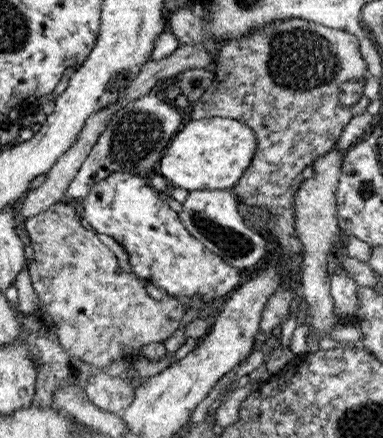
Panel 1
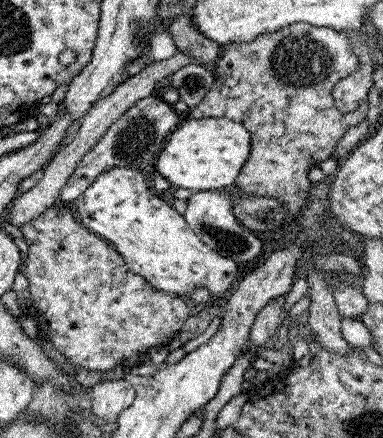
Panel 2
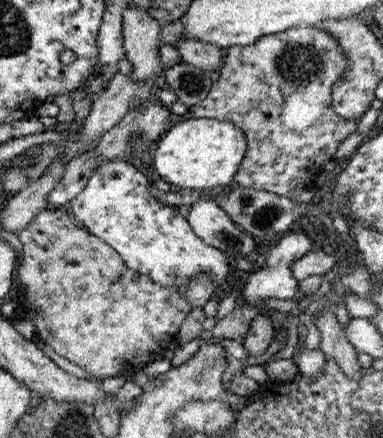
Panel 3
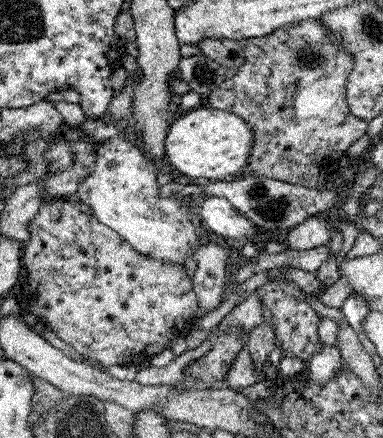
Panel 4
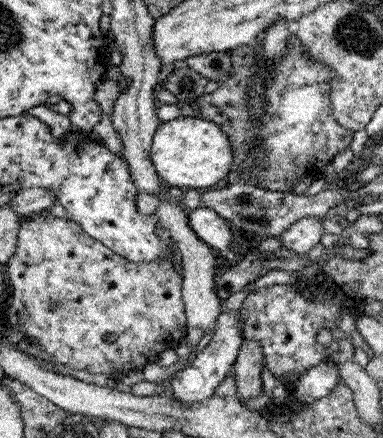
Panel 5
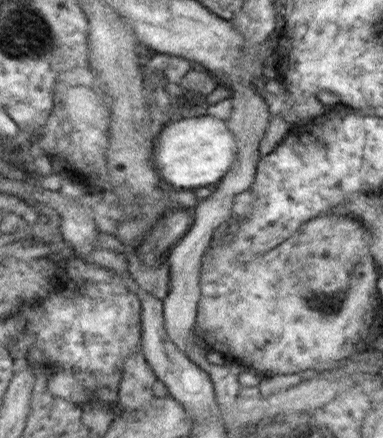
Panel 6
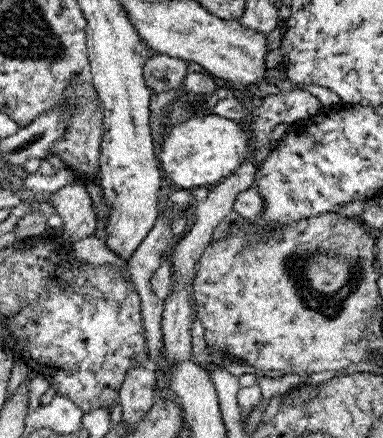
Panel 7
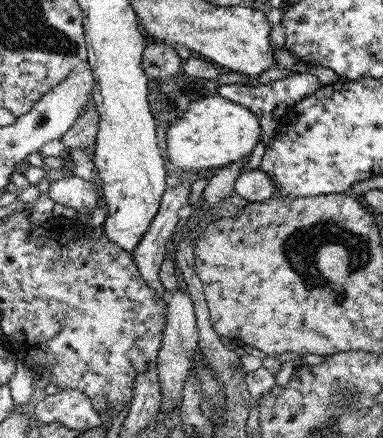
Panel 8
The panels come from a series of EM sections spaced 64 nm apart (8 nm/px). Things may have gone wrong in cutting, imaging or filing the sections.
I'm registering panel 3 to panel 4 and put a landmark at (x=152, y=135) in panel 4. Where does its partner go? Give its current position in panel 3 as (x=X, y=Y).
(x=138, y=146)

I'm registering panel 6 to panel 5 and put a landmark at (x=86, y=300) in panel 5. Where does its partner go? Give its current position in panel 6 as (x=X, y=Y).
(x=296, y=300)

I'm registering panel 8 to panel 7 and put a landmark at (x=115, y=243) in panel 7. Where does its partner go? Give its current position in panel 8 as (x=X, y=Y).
(x=118, y=231)

